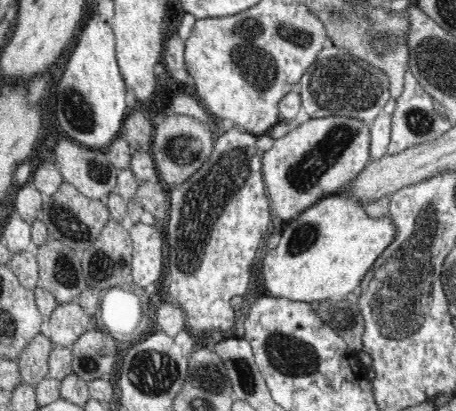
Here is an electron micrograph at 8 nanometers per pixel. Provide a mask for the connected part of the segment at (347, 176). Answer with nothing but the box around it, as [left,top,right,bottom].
[261,117,371,222]

